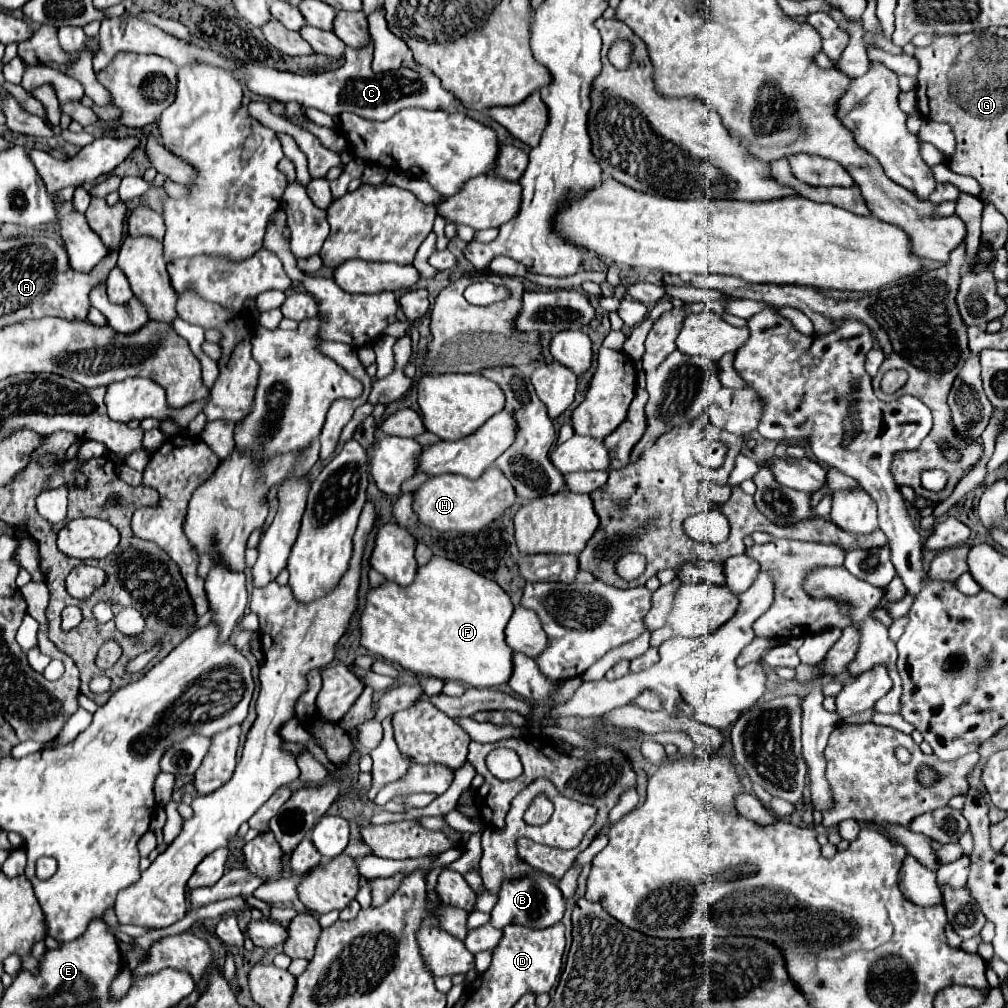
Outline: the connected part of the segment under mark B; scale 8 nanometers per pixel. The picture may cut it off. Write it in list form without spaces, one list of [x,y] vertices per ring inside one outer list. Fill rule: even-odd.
[[[532,867],[532,873],[520,877],[520,879],[510,879],[502,881],[500,885],[500,899],[492,911],[492,925],[494,927],[504,927],[508,923],[520,923],[520,925],[530,925],[536,929],[550,927],[562,919],[562,891],[558,885],[552,881],[552,877],[536,867]]]

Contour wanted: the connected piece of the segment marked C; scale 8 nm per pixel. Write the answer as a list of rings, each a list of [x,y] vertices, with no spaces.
[[[346,46],[345,63],[336,71],[324,71],[316,75],[294,75],[276,71],[262,65],[244,63],[242,81],[246,81],[252,93],[276,99],[276,101],[296,101],[306,107],[316,107],[328,115],[340,115],[344,111],[352,111],[364,119],[386,121],[394,113],[406,107],[420,107],[420,109],[450,109],[456,103],[456,97],[440,85],[436,75],[420,75],[412,69],[398,69],[390,73],[374,73],[372,71],[372,49],[354,51]]]

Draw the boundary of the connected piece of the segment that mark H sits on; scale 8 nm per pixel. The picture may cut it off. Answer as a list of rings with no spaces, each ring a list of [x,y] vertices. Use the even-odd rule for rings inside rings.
[[[490,467],[480,479],[470,481],[462,475],[436,475],[416,489],[414,511],[420,523],[446,533],[476,533],[488,527],[494,519],[500,519],[506,509],[516,503],[516,491],[506,475],[498,467]]]

